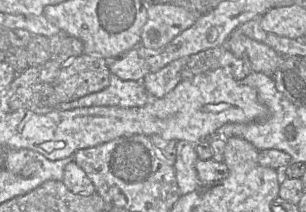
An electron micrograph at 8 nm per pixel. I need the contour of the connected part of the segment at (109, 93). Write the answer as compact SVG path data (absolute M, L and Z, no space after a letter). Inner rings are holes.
M110 73L109 85L105 89L70 102L59 103L56 108L60 110L93 106L118 106L130 108L143 106L151 98L152 97L142 85L142 82L122 80L118 76Z

